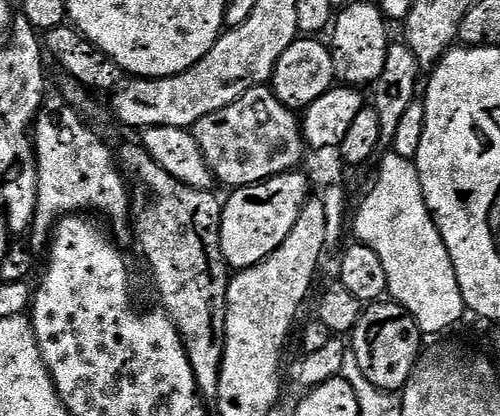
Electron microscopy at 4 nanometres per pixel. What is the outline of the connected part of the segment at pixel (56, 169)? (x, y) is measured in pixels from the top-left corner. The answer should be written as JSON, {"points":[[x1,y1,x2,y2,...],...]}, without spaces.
{"points":[[65,106,62,112,53,112,50,116,40,115,35,122,35,147,37,149,37,173,39,190,37,191,37,214,31,225,32,235,48,237,55,225,70,214,93,214,102,212,113,220,121,220,129,212,129,188,125,185,126,173,118,157,109,149,109,144,96,132,80,112]]}

